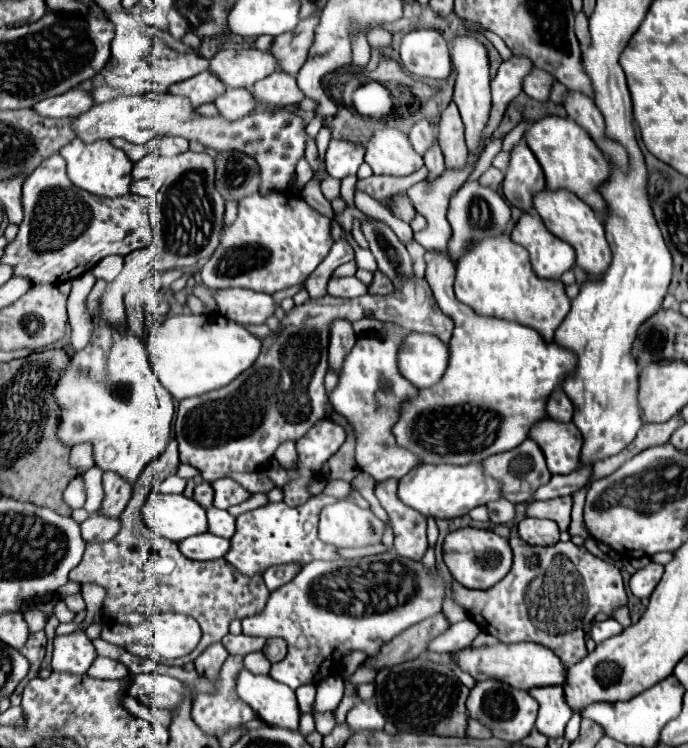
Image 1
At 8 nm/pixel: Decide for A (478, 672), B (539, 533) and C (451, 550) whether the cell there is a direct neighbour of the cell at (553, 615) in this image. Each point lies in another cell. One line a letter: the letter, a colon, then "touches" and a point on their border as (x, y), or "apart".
A: touches (543, 645)
B: touches (535, 545)
C: touches (494, 583)

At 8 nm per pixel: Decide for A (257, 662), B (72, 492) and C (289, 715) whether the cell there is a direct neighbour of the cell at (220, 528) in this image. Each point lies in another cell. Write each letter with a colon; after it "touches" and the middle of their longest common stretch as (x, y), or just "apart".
A: apart
B: apart
C: apart

